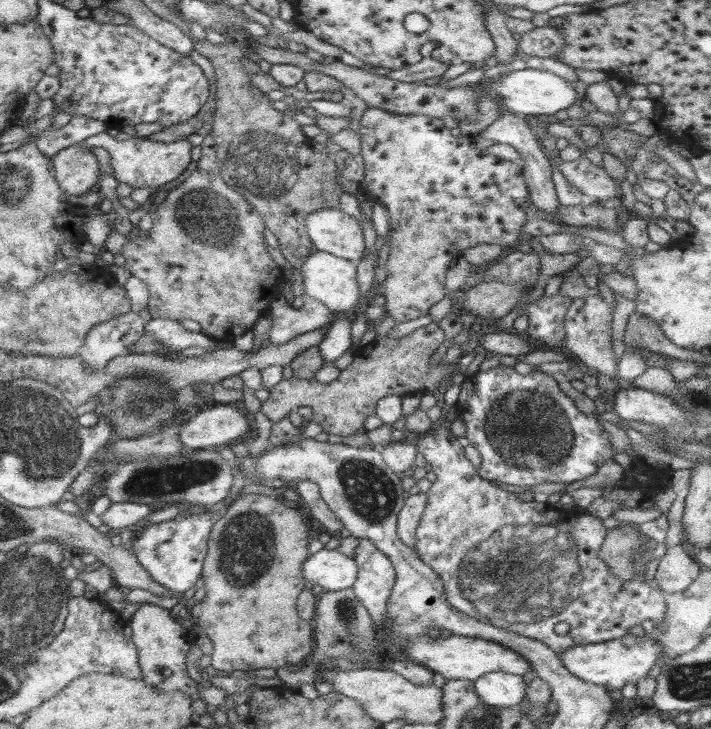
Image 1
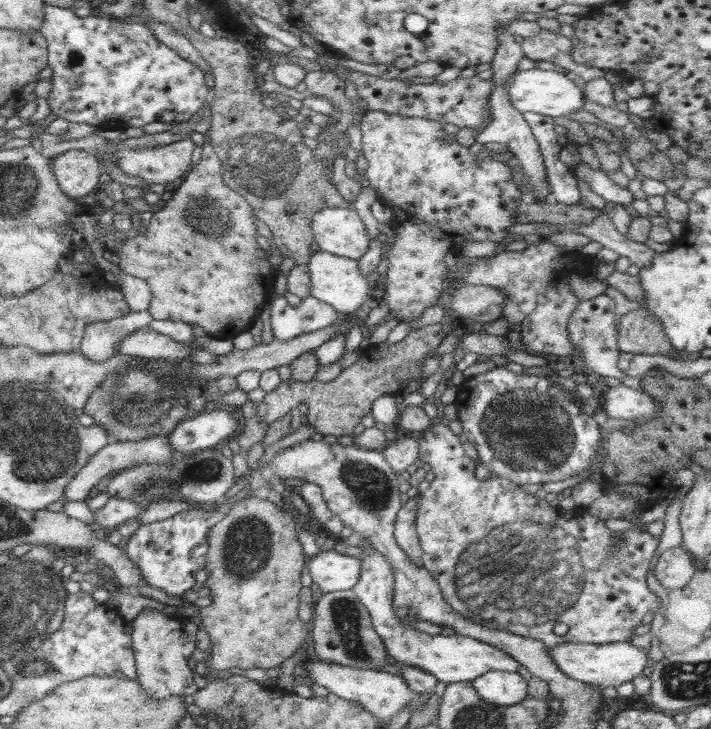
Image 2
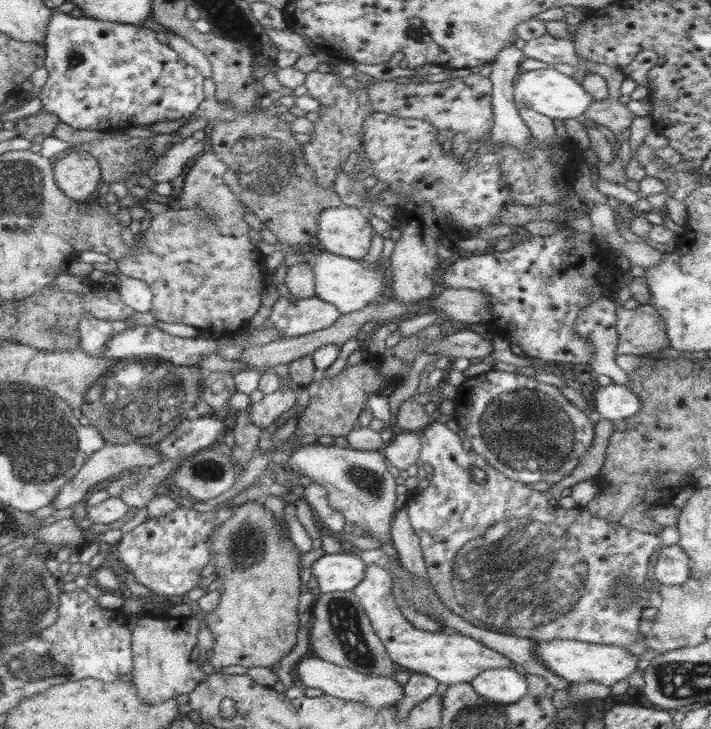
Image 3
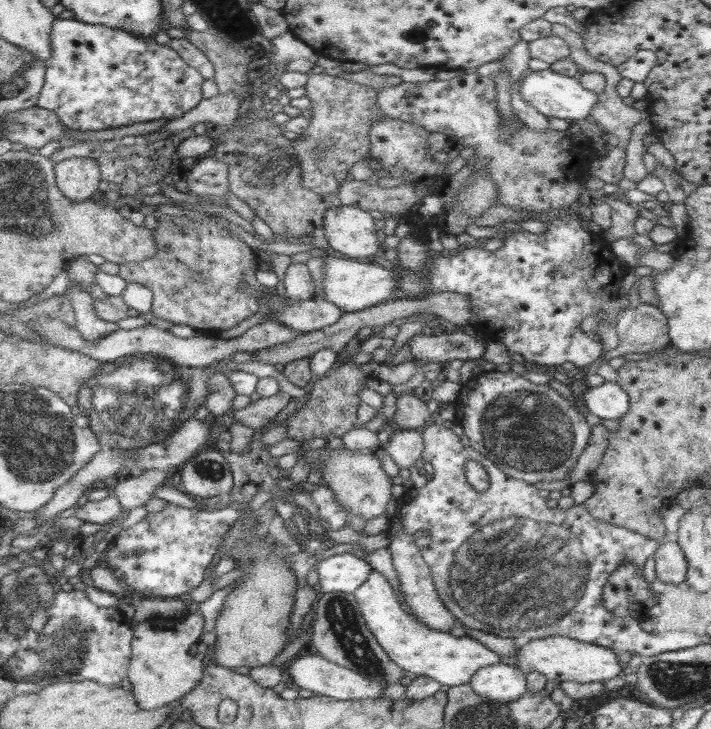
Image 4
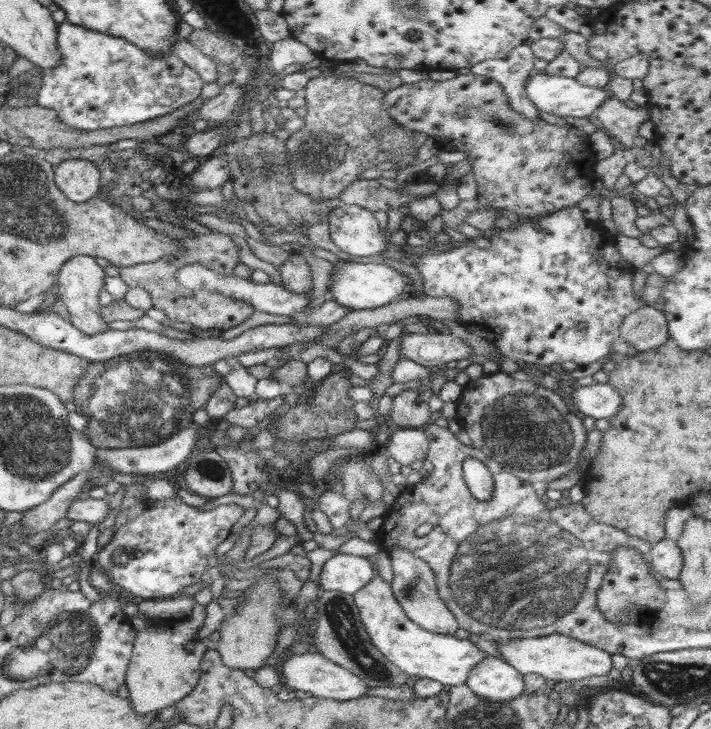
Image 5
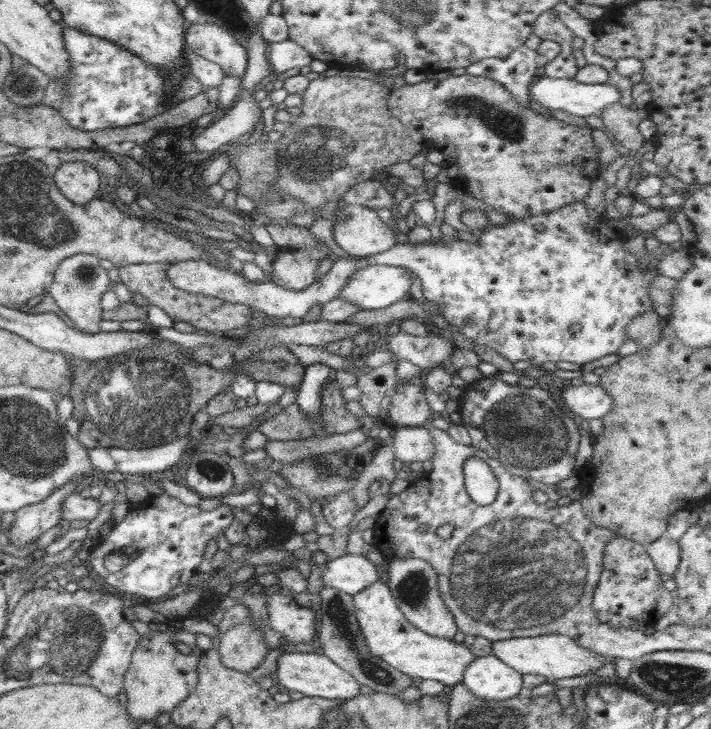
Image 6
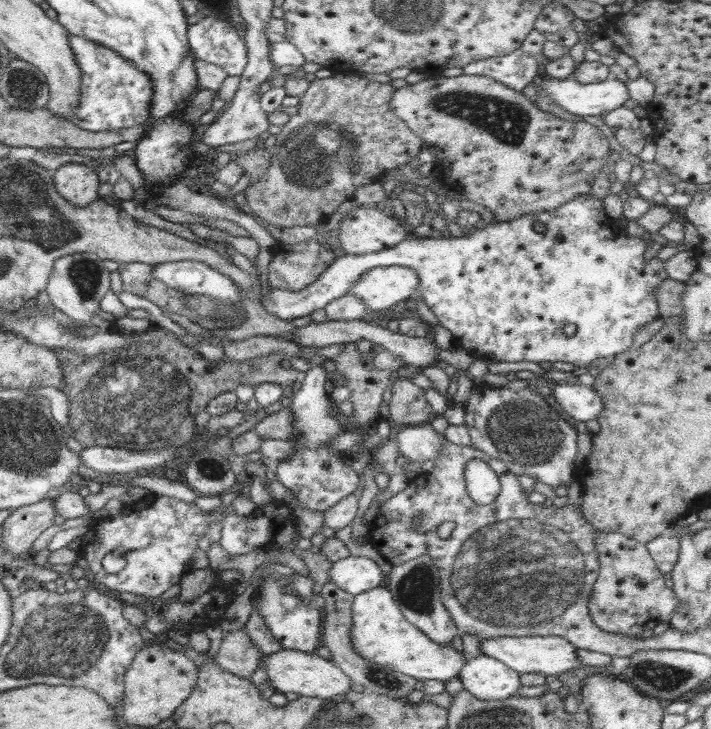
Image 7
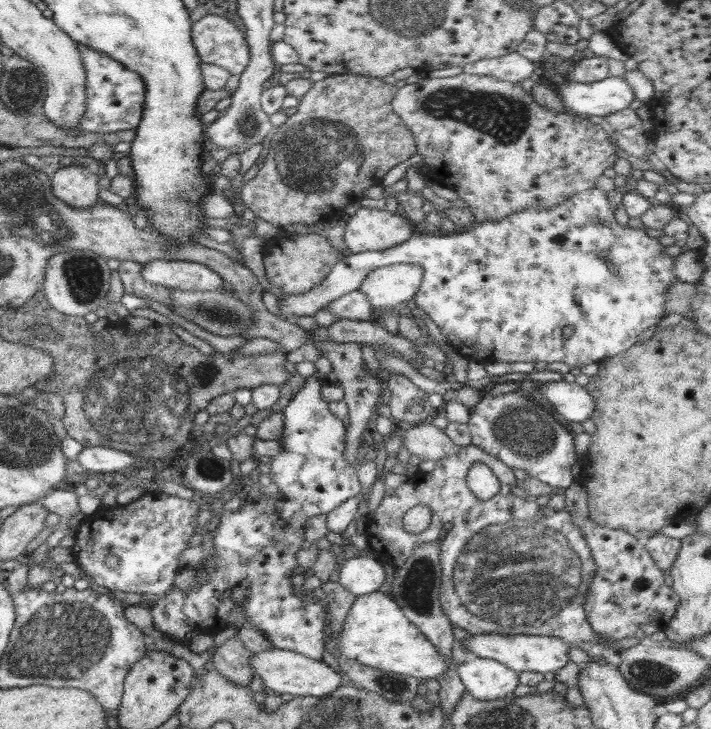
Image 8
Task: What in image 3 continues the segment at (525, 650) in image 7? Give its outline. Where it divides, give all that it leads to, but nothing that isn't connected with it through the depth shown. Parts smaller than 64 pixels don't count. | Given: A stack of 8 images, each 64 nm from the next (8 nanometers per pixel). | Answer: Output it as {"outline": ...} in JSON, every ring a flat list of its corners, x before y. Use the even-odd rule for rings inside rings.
{"outline":[[576,640,537,642,537,656,545,666,570,683,594,682,608,687,626,681,630,675,640,671,644,664,641,657,634,656,622,646,596,645]]}

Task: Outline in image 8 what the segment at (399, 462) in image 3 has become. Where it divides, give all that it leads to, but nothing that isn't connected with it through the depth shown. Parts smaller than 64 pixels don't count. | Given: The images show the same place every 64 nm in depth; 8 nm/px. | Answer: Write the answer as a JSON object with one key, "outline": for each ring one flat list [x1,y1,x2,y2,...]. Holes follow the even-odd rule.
{"outline":[[419,423,404,432,404,448,420,460,438,461,448,455,458,453,460,446,454,444,446,432,432,423]]}

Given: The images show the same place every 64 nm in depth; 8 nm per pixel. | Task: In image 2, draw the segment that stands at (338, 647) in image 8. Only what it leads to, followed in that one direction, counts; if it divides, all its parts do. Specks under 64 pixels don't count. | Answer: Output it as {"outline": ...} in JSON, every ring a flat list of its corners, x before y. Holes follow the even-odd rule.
{"outline":[[366,545,362,549,360,558,360,578,351,588,360,599,360,603,366,607,371,617,371,624,376,633,382,638,390,661,404,666,414,666,429,674,438,681,444,683,474,681,482,674,492,670,500,670,510,673,524,673,519,662,510,654,475,640,474,638,454,636,430,636,415,629,404,629,399,619,392,611,391,603,394,599,395,576,392,565,382,553,372,545]]}

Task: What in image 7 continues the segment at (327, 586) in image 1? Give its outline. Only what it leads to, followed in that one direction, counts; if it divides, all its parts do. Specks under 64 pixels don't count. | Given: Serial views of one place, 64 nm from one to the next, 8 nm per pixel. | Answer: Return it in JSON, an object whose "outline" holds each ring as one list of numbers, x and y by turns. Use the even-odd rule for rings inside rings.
{"outline":[[350,555,332,562,328,578,329,582,354,596,385,584,380,567,373,560,362,556]]}

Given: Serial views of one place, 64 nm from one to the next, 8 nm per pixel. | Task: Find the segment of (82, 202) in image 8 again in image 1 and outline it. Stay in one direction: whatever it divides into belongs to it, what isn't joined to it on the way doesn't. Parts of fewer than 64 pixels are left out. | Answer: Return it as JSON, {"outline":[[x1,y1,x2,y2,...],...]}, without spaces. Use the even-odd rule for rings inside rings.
{"outline":[[78,144,60,150,50,158,50,166,59,189,69,195,91,193,100,176,98,158]]}

